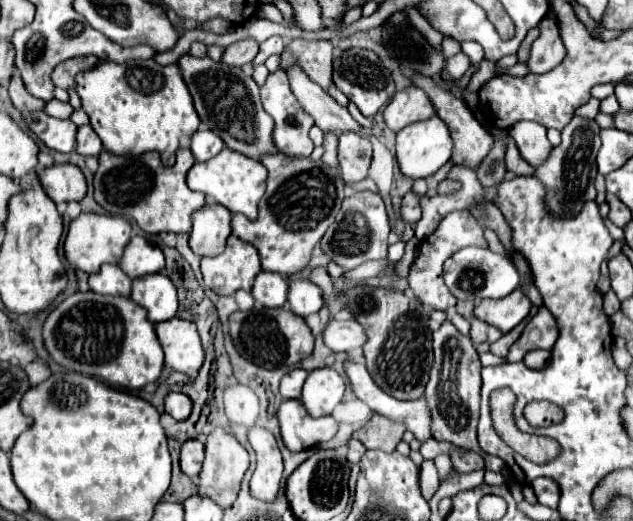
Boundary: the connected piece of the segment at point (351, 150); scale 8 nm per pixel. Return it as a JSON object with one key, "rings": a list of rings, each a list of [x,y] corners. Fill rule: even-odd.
{"rings":[[[344,132],[338,136],[338,162],[346,182],[358,182],[368,176],[372,160],[372,142],[358,132]]]}

